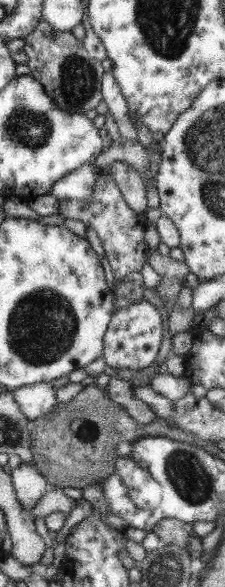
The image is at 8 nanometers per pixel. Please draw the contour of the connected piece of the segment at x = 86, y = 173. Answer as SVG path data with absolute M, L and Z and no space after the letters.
M89 163L73 169L53 183L50 189L51 197L55 197L57 200L89 200L93 194L96 172L96 167Z

